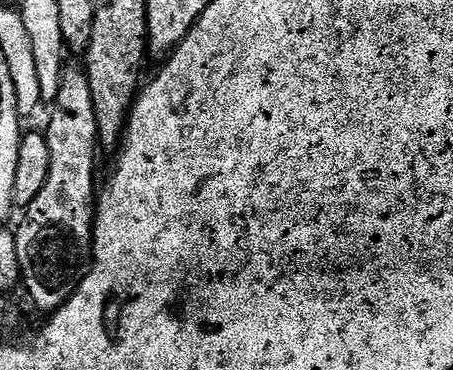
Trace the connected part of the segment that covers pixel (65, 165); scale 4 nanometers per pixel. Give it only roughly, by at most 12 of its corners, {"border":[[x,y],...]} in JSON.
{"border":[[62,72],[44,126],[52,169],[16,227],[21,286],[45,313],[94,246],[92,85]]}

